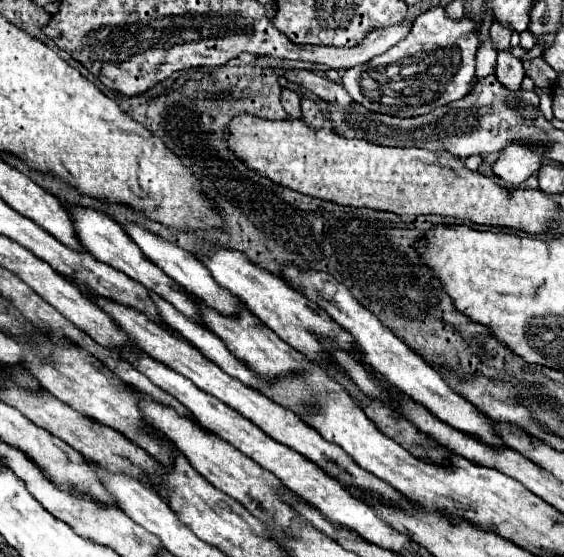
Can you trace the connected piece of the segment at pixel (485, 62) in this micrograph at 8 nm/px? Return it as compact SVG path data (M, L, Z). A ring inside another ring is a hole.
M489 37L481 43L477 51L477 81L495 71L495 59L497 59L497 49Z

